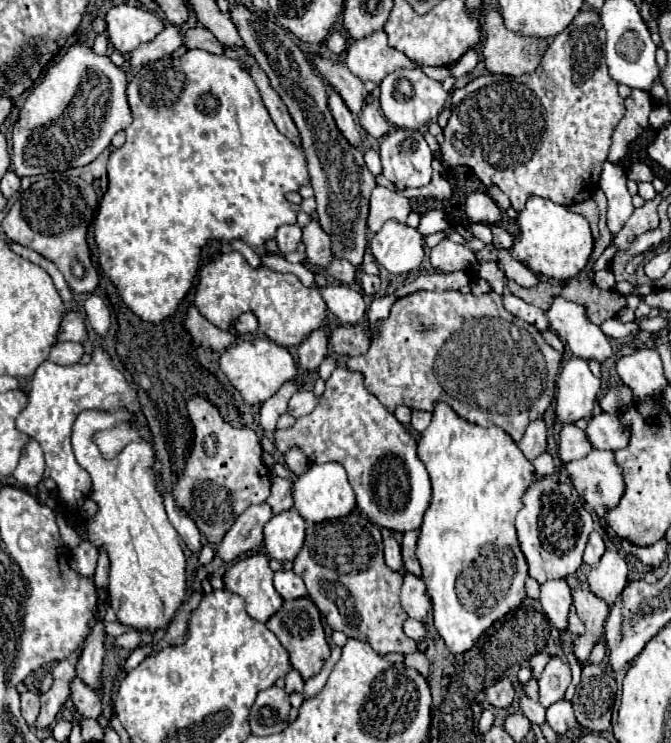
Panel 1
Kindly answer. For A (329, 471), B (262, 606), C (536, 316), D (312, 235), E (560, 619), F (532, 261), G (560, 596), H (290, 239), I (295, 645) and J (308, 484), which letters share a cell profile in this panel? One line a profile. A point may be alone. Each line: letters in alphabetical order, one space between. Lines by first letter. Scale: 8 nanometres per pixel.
A J
B
C
D
E G
F
H
I

